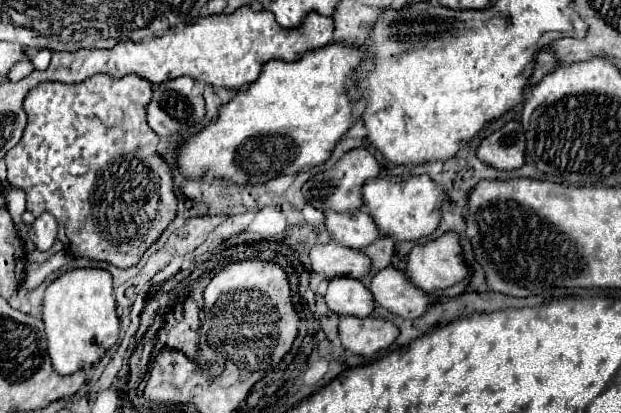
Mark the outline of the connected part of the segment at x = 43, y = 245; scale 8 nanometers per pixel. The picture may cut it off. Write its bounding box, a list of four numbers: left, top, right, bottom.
[29,213,57,251]

